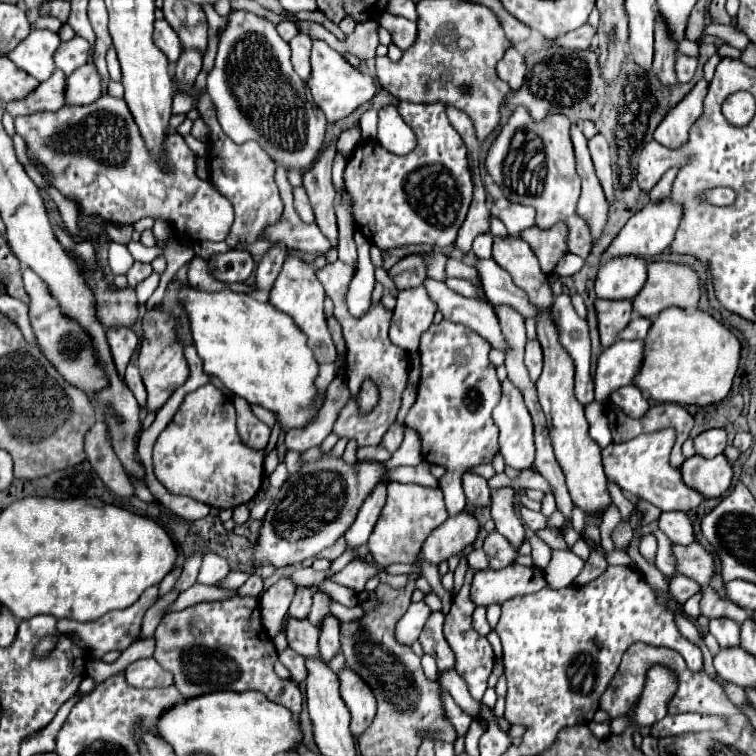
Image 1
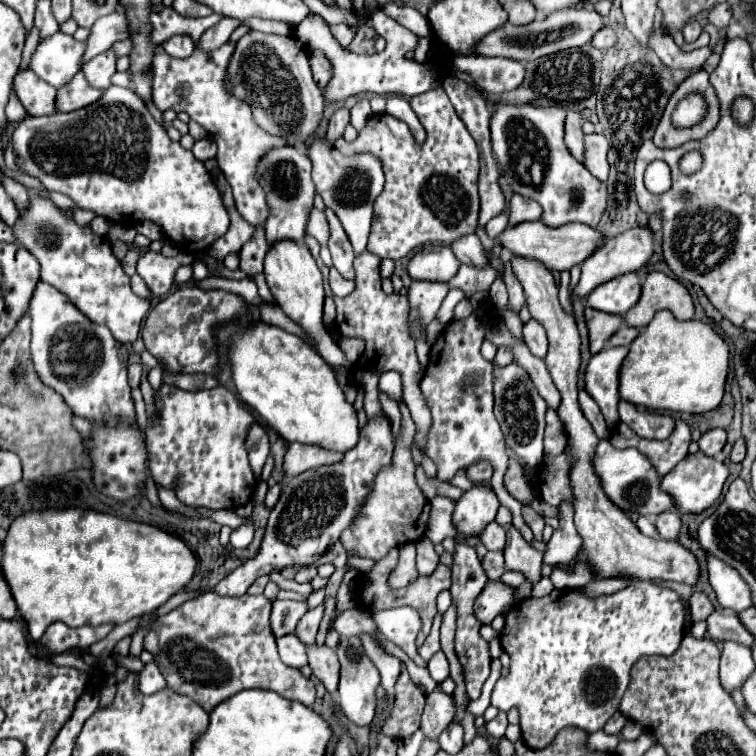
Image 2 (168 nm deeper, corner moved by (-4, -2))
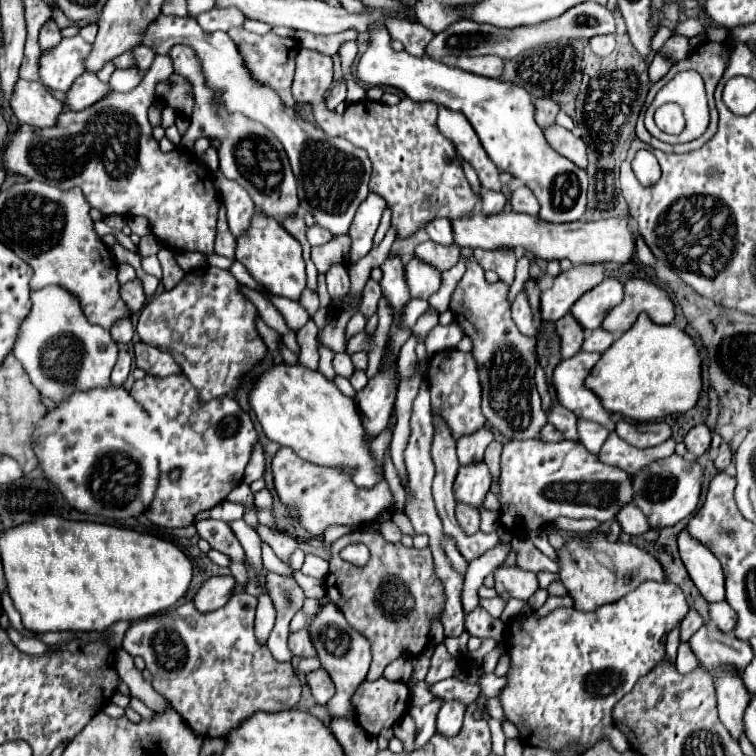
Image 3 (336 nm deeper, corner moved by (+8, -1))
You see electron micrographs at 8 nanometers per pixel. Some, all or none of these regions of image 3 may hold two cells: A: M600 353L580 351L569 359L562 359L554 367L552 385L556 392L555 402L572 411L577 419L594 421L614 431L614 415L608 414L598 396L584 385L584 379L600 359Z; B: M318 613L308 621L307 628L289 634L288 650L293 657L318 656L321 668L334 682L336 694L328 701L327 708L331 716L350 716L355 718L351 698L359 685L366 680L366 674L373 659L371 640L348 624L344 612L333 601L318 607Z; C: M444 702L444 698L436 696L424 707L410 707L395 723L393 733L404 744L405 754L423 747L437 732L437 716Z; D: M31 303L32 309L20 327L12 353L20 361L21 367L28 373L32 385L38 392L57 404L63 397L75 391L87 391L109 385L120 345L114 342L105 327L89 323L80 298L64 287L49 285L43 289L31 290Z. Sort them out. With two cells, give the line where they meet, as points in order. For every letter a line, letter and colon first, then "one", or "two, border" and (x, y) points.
A: one
B: two, border (307, 628), (309, 641), (317, 655)
C: two, border (408, 712), (416, 727), (415, 748)
D: one

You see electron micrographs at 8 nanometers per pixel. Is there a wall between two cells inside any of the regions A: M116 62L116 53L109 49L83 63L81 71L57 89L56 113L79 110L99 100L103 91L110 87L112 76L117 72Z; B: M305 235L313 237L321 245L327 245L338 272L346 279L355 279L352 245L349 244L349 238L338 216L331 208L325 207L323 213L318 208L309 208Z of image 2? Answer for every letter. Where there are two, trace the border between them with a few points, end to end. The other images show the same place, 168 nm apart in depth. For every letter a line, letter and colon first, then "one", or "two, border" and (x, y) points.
A: two, border (81, 70), (87, 83), (102, 91)
B: two, border (323, 212), (328, 224), (327, 244)

